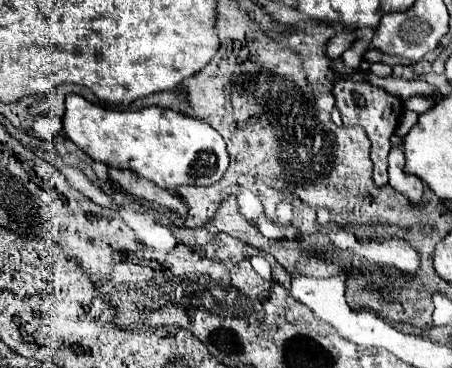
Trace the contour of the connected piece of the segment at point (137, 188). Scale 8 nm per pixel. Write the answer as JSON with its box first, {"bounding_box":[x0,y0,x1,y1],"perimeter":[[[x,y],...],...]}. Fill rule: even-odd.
{"bounding_box":[109,168,187,216],"perimeter":[[[109,168],[109,176],[111,180],[123,188],[125,192],[141,198],[141,200],[151,200],[157,206],[165,206],[175,210],[179,216],[187,216],[187,206],[183,206],[179,196],[169,194],[165,188],[159,188],[153,182],[147,182],[145,178],[141,178],[139,174],[135,174],[133,170],[117,170],[117,168]]]}

